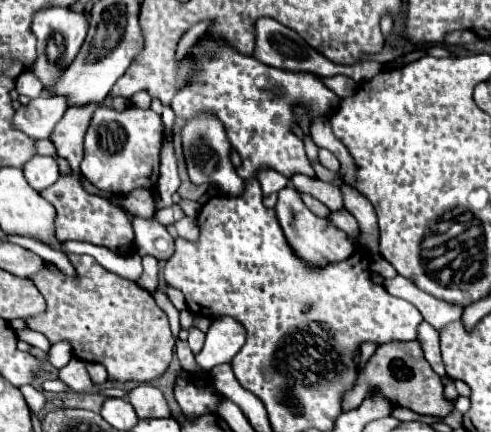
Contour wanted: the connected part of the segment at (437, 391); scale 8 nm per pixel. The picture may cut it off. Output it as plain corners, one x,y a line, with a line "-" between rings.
417,340
391,342
385,346
379,346
377,352
367,362
365,370
359,372
359,380
357,380
355,390
345,394
343,410
357,408
371,388
383,392
395,406
407,406
407,408
415,410
417,414
447,416
455,408
455,400
445,398
445,388
443,388
441,376
433,372
431,364
425,360
421,344

